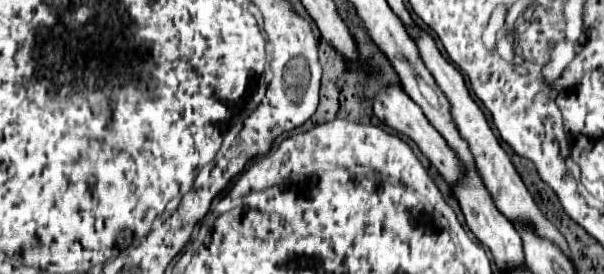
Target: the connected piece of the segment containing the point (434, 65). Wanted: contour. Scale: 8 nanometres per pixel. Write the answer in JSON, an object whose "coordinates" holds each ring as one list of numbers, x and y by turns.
{"coordinates":[[421,30,421,38,415,38,415,42,417,42,417,48,419,48,419,52,421,52,421,58,423,58,425,66,429,68,429,72,433,74,433,78,437,80,437,84,441,86,441,90,445,92,445,96,447,96,449,102,451,102,451,110,453,110,455,124,457,124,461,136,469,142,469,148,471,148,473,158,475,158,475,164,477,164,477,170,479,170,479,174,481,174,481,178,483,178,487,190,493,194,495,206,497,206,511,222,515,222,515,220,531,220,531,224,537,228,537,234,541,234,541,236,545,236,545,238,557,242,557,244,561,246,561,250,569,256,569,248,567,248,565,238,563,238,563,236,559,234,559,230,541,214,541,210,539,210,537,204,533,202,533,198,531,198,531,194,527,192,527,188,525,188,521,176,517,174,517,170,515,170,515,166,511,164,509,156,507,156,505,150,501,148,501,144,499,144,499,140,495,138,493,130,489,128,489,124,487,124,487,120,485,120,485,114,483,114,481,108,475,104,475,100,469,96,469,90,467,90,467,86,465,86,465,80,463,80,461,72,459,72,451,62,447,62,447,60,441,56,441,52,437,50,433,38,431,38,427,32]]}

